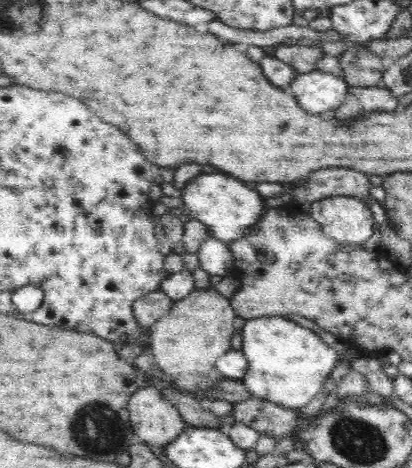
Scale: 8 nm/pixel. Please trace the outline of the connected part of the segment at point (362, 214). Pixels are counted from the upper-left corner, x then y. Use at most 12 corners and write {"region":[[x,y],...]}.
{"region":[[339,195],[313,202],[327,237],[360,246],[373,234],[370,207]]}

